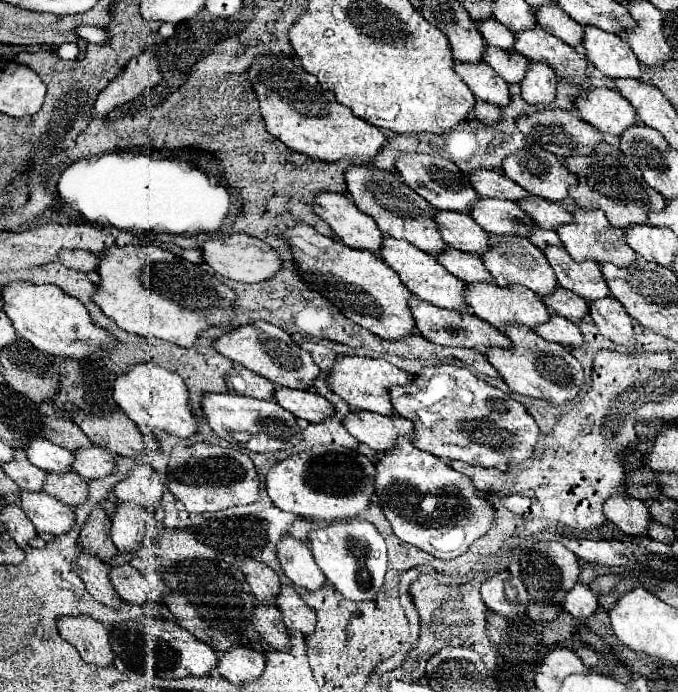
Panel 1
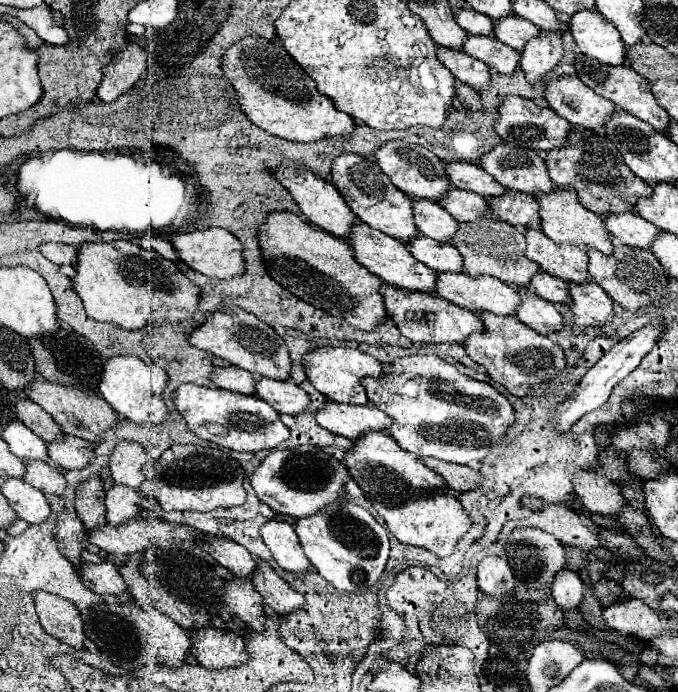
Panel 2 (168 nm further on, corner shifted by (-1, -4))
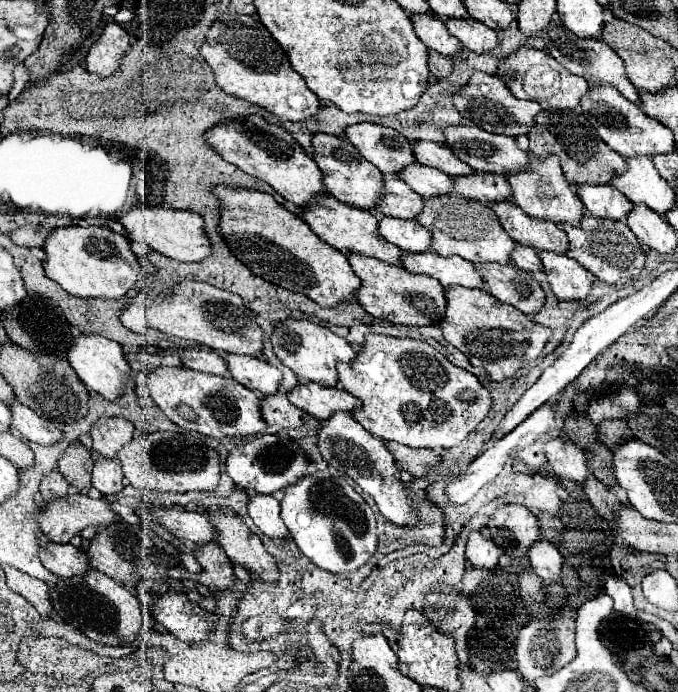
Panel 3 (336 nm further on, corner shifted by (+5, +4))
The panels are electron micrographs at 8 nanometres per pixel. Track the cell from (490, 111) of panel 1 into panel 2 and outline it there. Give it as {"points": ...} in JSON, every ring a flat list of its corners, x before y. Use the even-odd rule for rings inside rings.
{"points":[[455,81,455,97,465,109,481,109,481,97,475,89,469,89,465,83]]}

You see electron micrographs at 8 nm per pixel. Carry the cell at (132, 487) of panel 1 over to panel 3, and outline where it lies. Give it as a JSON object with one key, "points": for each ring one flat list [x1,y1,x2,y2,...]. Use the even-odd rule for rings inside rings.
{"points":[[121,417,99,419,91,429,93,449,107,459,117,459,117,453,133,441,133,429,135,427]]}

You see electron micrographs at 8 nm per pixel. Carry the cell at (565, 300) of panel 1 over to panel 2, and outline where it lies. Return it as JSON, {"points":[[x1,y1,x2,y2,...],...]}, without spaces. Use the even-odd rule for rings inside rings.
{"points":[[539,271,533,279,531,279,531,287,535,289,535,293,551,303,569,303,569,293,567,293,567,283,559,277,547,275,545,271]]}

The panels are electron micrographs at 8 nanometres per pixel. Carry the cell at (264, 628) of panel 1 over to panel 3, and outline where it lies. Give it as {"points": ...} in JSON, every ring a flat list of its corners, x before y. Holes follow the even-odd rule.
{"points":[[195,547,195,559,201,563,203,571,197,575,197,581,213,591,231,589,235,585,233,563,225,551,217,547]]}

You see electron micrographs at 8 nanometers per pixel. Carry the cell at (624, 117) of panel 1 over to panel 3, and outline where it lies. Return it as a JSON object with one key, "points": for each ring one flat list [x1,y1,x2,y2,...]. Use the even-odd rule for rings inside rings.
{"points":[[521,47,511,57,499,63,499,77,511,87,513,95,529,101,537,101,541,105,549,105,553,109,575,109,581,103,581,97,589,93,589,85,585,79,569,73,559,61,543,51,535,51,529,47]]}

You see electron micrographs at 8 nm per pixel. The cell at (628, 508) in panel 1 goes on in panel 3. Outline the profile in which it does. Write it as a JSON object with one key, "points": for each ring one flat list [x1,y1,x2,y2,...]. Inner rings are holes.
{"points":[[551,439,545,443,549,469,561,479,585,485,589,479,589,467,583,451,567,439]]}

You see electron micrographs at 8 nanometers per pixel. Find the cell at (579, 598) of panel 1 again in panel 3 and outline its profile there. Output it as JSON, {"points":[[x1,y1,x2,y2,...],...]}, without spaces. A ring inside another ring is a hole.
{"points":[[547,539,537,541,529,549,529,561,533,571,543,579,545,585,559,583,561,581,561,567,563,567,563,557,557,551,555,545,551,545]]}

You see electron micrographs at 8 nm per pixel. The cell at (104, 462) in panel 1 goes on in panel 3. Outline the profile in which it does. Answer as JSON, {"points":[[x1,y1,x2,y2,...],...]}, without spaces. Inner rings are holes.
{"points":[[15,401,11,405,11,411,13,411,13,429,23,439,35,441,35,443,41,443,41,445,55,445,55,443,61,441,63,433,51,421,29,411,29,407]]}

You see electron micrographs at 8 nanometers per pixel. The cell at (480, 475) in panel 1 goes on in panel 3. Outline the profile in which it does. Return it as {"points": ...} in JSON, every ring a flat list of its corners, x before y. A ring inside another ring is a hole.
{"points":[[389,441,385,445,397,459,399,467,409,471,415,477,425,477,433,467,441,465,441,457,431,449,413,449,413,447,405,447,401,443,389,443]]}

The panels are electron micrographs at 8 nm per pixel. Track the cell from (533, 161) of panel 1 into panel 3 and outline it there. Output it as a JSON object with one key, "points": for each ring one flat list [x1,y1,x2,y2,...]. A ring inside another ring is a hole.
{"points":[[459,125,459,127,447,127,445,137,447,137,447,147,461,161,465,161,469,167,473,167,475,171,497,173,497,175,521,173,521,171,525,171,525,167,529,163,529,153,519,149,517,141,513,137,507,137,507,135,495,135,495,133,487,133,487,131,479,129,479,127]]}

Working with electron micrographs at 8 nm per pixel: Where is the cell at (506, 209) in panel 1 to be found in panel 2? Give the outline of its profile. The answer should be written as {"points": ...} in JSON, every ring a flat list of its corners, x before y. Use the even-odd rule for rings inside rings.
{"points":[[451,187,451,191,447,191,447,199,439,205,443,205,445,211,457,221,475,221,479,215,489,215,485,197,457,187]]}

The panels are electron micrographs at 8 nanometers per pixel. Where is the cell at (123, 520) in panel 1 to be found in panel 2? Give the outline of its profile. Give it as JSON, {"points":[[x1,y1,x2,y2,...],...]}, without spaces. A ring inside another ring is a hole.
{"points":[[117,483,105,491,105,507,107,507,107,521,111,525,121,525,131,517,139,515,141,493,131,487,119,487]]}

